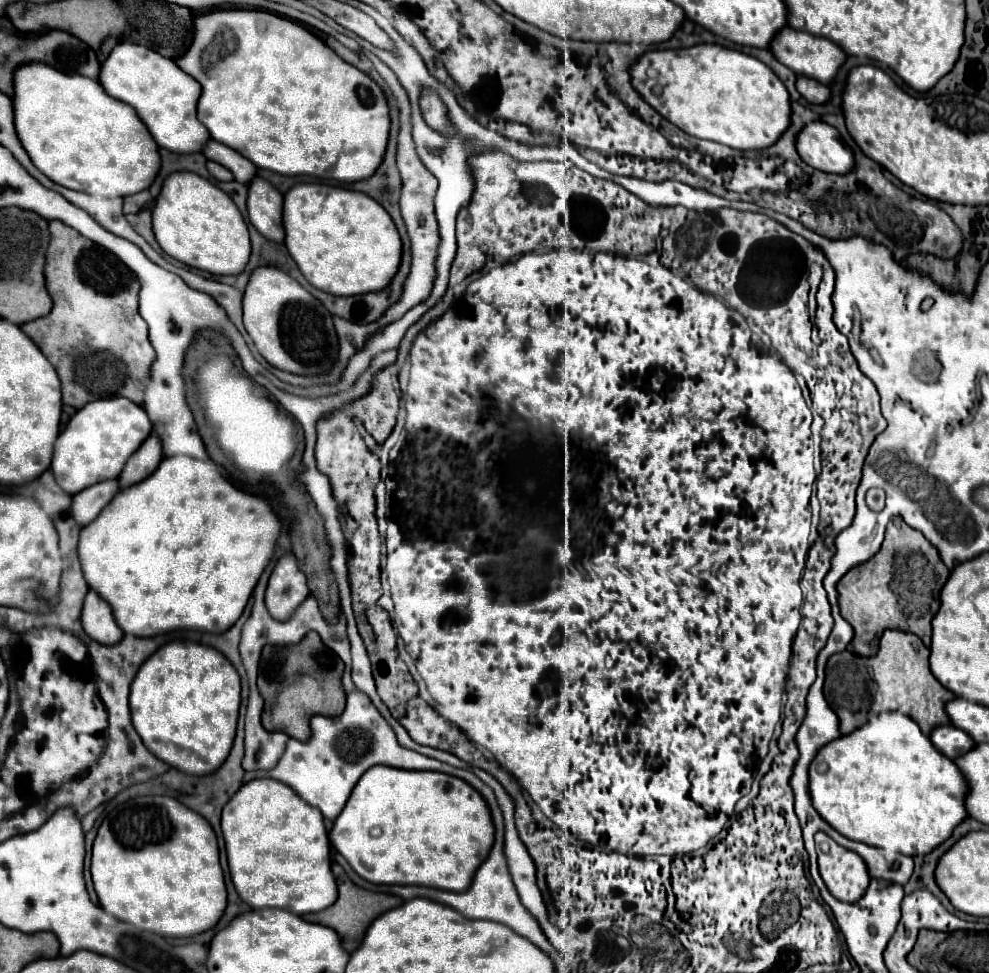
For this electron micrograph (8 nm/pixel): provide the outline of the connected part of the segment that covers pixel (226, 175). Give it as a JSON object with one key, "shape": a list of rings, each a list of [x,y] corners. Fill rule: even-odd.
{"shape":[[[207,161],[207,169],[209,169],[211,177],[215,177],[217,181],[233,181],[231,171],[227,171],[223,165],[219,165],[215,161]]]}

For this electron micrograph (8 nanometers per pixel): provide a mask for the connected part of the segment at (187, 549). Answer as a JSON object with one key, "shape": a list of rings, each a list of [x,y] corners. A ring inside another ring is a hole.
{"shape":[[[175,455],[175,457],[165,457],[161,461],[161,465],[155,469],[155,473],[149,475],[143,483],[137,483],[133,487],[119,491],[115,495],[115,499],[111,499],[111,503],[99,513],[99,517],[81,529],[79,561],[81,561],[83,577],[87,579],[89,589],[99,591],[99,595],[103,595],[103,599],[107,599],[111,603],[111,609],[115,611],[115,621],[119,623],[119,627],[125,635],[155,637],[155,635],[177,631],[177,629],[197,629],[197,631],[207,631],[207,633],[219,635],[219,633],[225,633],[241,617],[241,613],[247,605],[247,599],[249,599],[253,587],[257,585],[259,575],[263,573],[265,565],[269,563],[269,559],[273,555],[273,547],[275,547],[275,539],[279,537],[279,531],[281,531],[281,523],[273,515],[273,511],[269,509],[265,499],[253,497],[249,493],[235,489],[213,465],[209,465],[205,461],[191,459],[185,455]]]}

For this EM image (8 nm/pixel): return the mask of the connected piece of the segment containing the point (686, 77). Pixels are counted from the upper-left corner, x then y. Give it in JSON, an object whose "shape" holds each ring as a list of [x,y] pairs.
{"shape":[[[695,45],[687,49],[651,51],[637,59],[631,67],[631,83],[643,99],[655,107],[665,119],[693,137],[715,141],[737,151],[761,151],[771,147],[787,125],[791,125],[791,101],[781,79],[759,59],[721,45]]]}

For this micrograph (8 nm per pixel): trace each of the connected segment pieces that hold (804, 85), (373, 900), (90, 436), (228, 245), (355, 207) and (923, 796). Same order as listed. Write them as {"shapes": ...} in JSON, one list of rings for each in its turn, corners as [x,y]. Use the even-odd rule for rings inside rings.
{"shapes":[[[[799,75],[797,77],[797,91],[809,101],[809,103],[817,103],[817,105],[823,105],[831,99],[831,89],[815,79],[809,79],[809,77],[803,77]]],[[[333,863],[333,873],[335,873],[337,885],[339,885],[339,899],[337,899],[337,903],[331,905],[331,907],[327,907],[327,909],[321,911],[321,913],[309,913],[309,915],[305,915],[303,919],[305,919],[305,921],[311,921],[311,923],[321,923],[321,925],[325,925],[325,927],[335,929],[335,931],[339,933],[339,937],[341,937],[341,943],[343,943],[345,951],[347,951],[347,953],[353,953],[355,947],[359,947],[359,943],[363,941],[363,935],[365,935],[367,927],[373,923],[373,919],[379,917],[381,913],[389,911],[389,909],[395,909],[395,907],[403,905],[403,899],[399,899],[399,897],[395,897],[395,895],[373,893],[373,891],[367,891],[367,889],[357,887],[357,885],[345,875],[345,871],[343,871],[337,863]]],[[[111,397],[87,403],[69,419],[69,423],[55,441],[51,463],[55,481],[59,483],[59,487],[63,487],[65,493],[75,495],[99,481],[117,479],[127,459],[151,435],[151,429],[153,425],[145,409],[131,403],[129,399]]],[[[189,171],[165,179],[153,207],[153,231],[167,255],[213,275],[239,275],[251,255],[249,231],[237,205],[211,181]]],[[[299,183],[285,193],[285,247],[305,279],[331,295],[385,289],[401,265],[401,237],[389,213],[371,197],[321,183]]],[[[883,711],[851,735],[821,747],[809,767],[809,787],[813,807],[841,835],[909,857],[931,853],[947,841],[953,829],[967,817],[965,795],[969,795],[969,785],[965,775],[959,773],[955,761],[935,749],[931,739],[921,733],[911,717],[899,711]]]]}

